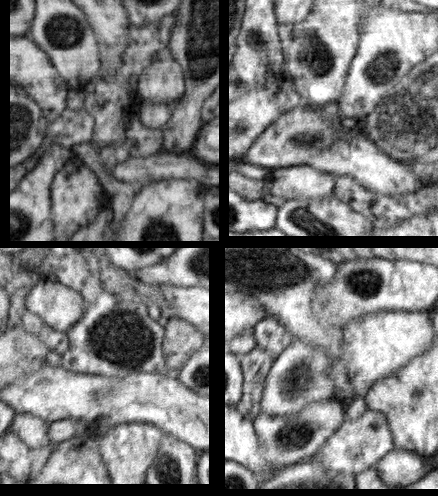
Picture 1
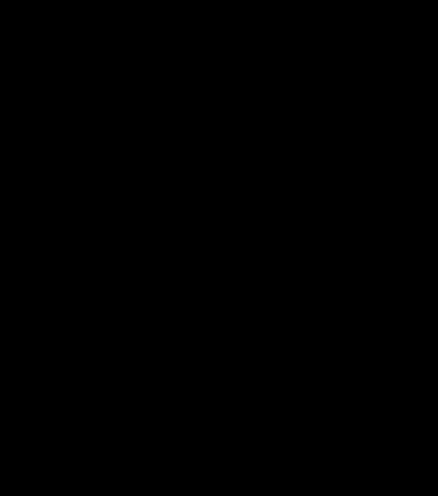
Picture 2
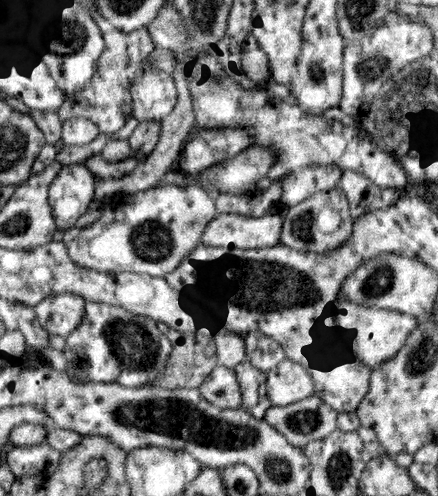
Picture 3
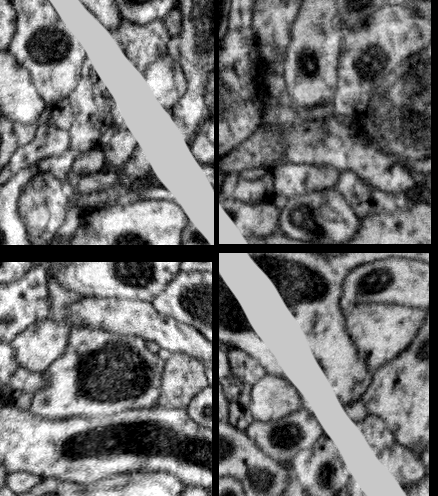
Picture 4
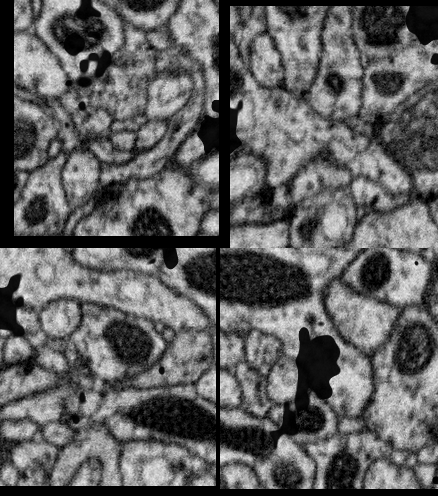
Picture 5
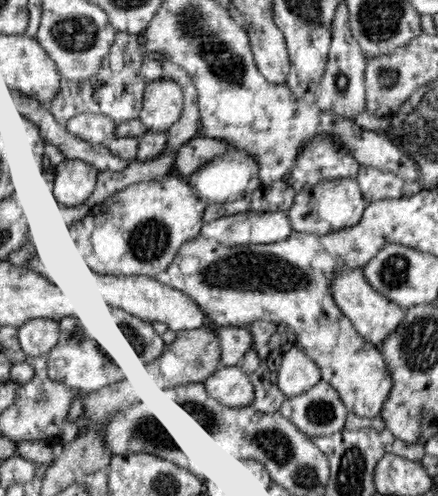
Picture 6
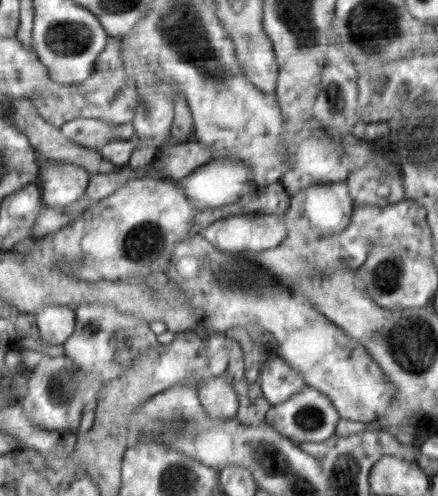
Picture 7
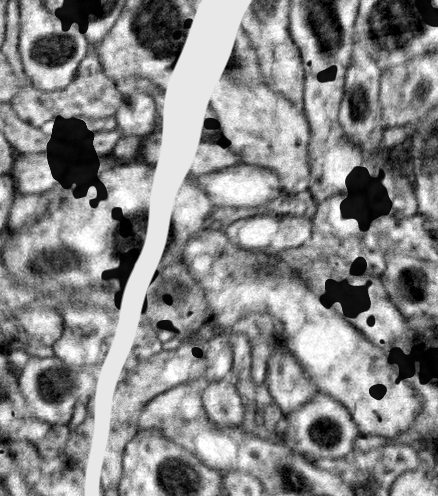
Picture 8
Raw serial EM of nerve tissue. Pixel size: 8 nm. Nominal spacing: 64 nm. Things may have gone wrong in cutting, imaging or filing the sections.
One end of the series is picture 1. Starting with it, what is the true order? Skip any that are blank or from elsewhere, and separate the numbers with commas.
1, 4, 3, 5, 6, 7, 8

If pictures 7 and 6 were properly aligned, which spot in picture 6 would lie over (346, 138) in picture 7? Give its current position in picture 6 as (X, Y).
(357, 131)

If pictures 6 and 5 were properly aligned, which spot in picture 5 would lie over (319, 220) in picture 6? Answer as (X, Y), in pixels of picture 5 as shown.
(319, 230)

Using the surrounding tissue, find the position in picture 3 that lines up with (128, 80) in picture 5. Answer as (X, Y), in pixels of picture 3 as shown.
(111, 85)

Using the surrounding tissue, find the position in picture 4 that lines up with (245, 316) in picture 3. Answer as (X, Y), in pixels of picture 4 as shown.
(225, 332)

